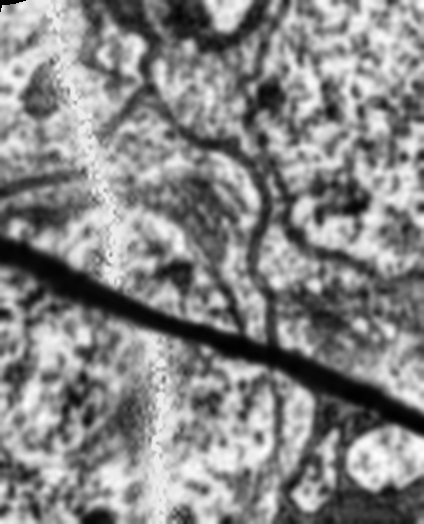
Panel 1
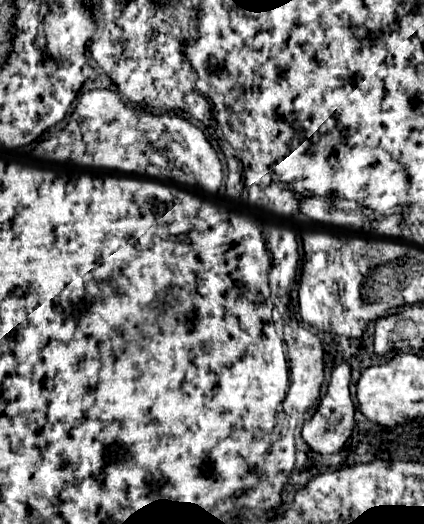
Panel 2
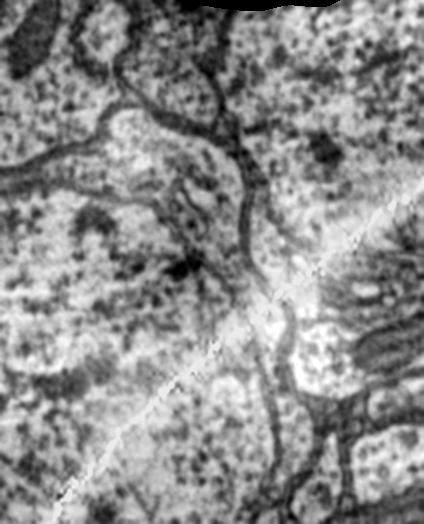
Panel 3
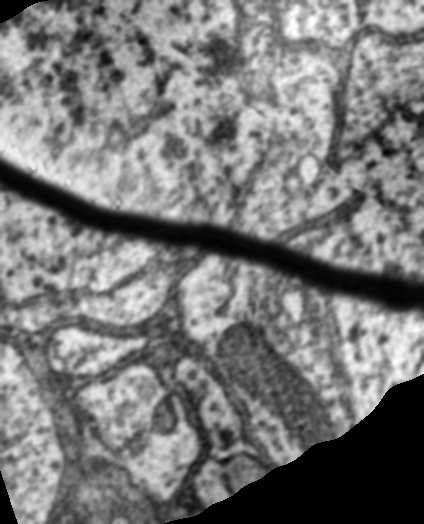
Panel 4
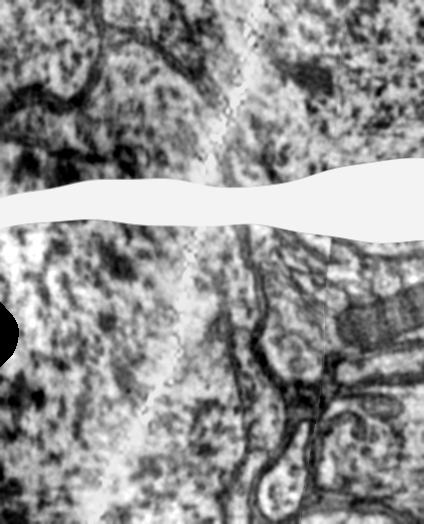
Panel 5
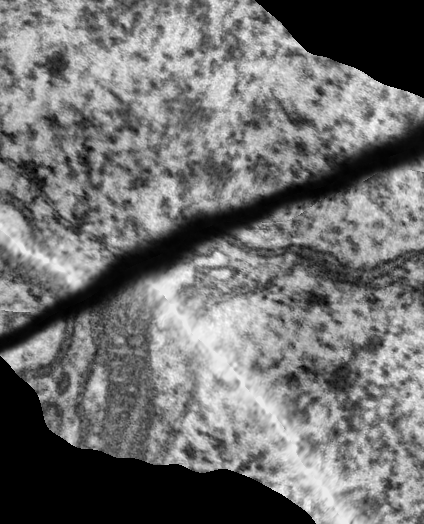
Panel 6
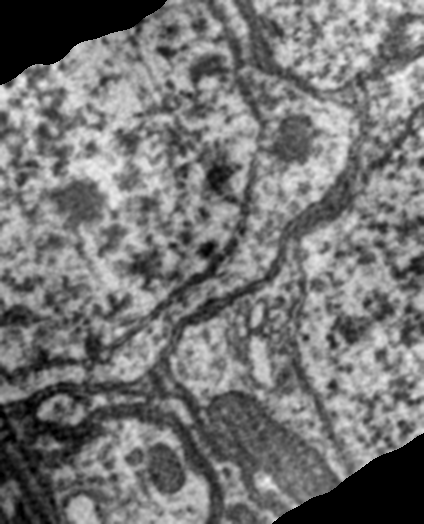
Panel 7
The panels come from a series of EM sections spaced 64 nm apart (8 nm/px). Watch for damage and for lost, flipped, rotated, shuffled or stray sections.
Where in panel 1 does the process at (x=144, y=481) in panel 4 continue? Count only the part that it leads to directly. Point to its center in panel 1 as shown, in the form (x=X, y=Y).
(x=387, y=460)

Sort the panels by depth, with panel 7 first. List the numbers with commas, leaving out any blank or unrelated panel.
7, 6, 5, 4, 3, 2, 1

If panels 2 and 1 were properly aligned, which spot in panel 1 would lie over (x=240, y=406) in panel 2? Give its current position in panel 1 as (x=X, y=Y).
(x=225, y=459)

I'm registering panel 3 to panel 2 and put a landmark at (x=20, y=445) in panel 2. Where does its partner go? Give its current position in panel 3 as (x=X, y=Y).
(x=2, y=508)

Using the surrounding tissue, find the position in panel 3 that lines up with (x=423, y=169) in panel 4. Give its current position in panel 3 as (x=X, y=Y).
(x=267, y=61)

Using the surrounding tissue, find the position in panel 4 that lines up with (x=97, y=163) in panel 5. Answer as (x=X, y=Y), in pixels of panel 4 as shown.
(x=239, y=81)

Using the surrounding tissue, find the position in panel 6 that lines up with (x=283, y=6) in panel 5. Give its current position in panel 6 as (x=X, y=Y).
(x=408, y=379)

